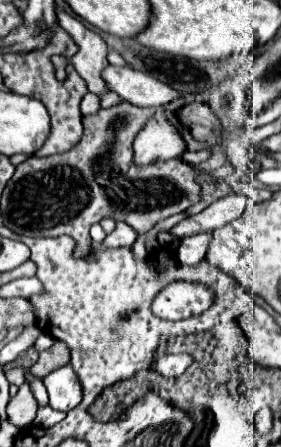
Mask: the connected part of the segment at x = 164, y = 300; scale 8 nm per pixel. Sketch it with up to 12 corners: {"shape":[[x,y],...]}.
{"shape":[[172,282],[152,300],[162,320],[200,316],[216,300],[212,288]]}

